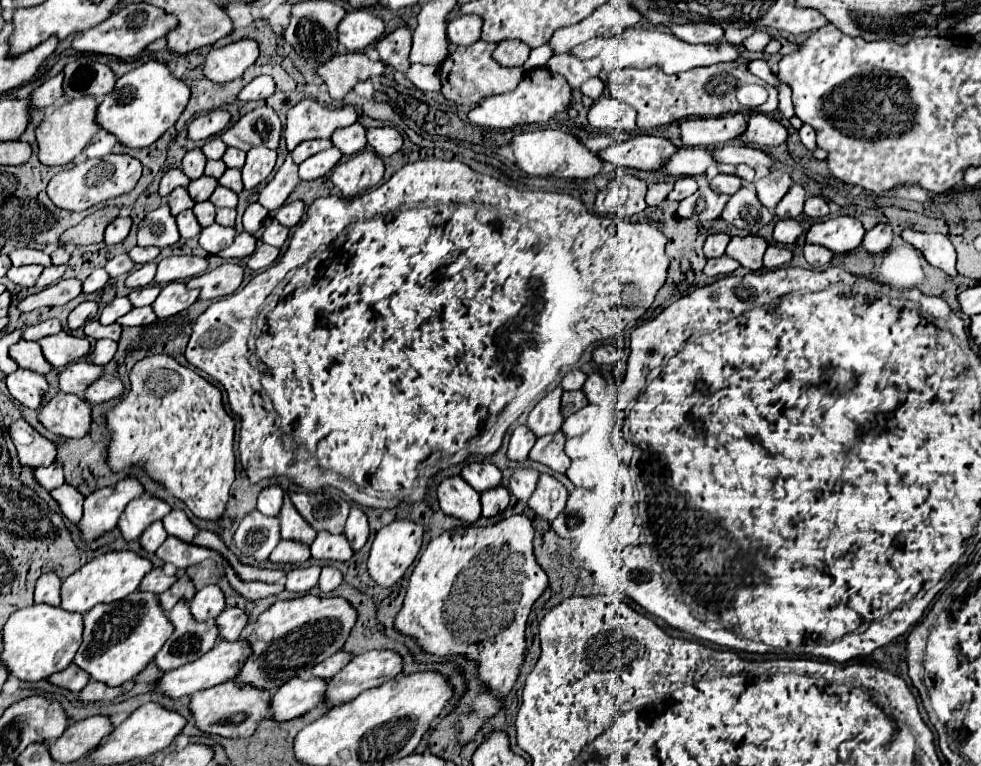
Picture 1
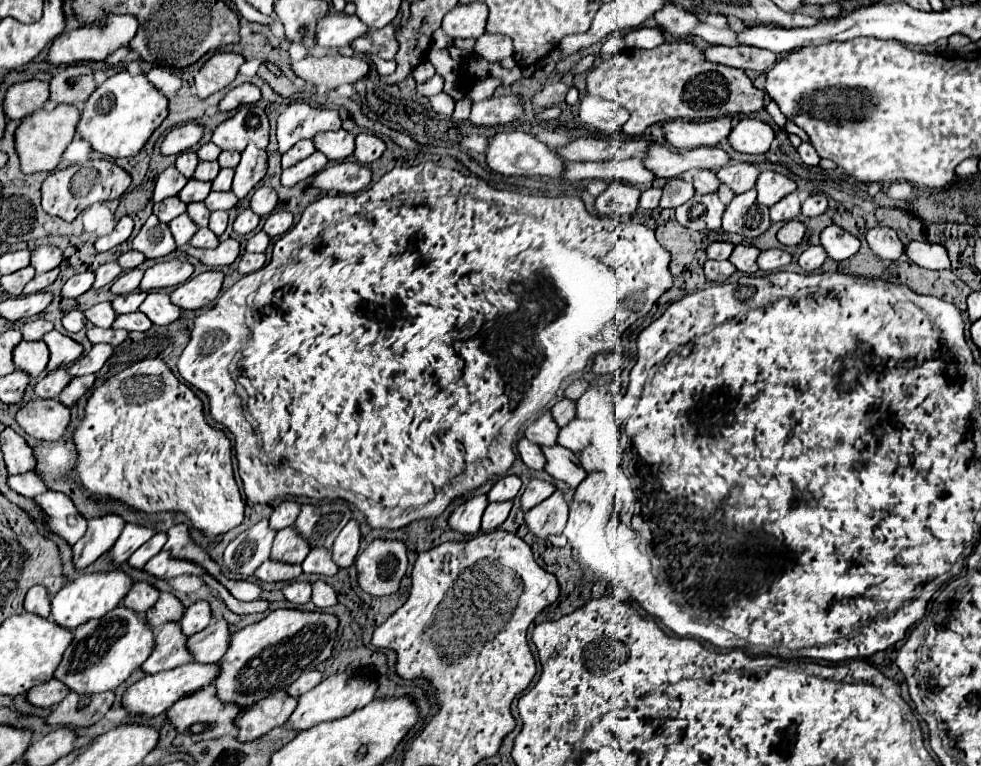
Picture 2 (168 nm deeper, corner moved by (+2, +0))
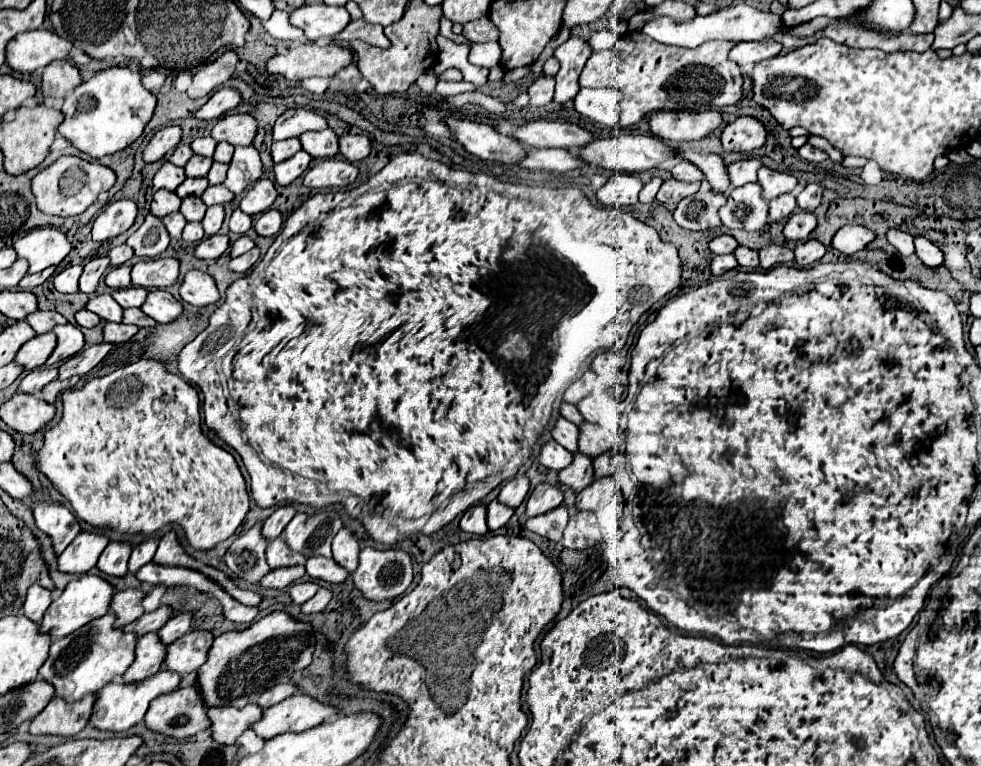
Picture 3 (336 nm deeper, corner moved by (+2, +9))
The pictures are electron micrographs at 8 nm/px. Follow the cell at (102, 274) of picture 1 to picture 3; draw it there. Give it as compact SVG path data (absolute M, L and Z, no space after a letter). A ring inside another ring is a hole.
M82 265L66 267L62 273L54 277L54 287L60 293L76 293L78 291L78 279L82 275Z

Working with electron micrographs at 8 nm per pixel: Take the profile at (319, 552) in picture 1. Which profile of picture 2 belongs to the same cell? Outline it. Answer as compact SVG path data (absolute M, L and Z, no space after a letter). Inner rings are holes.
M310 550L306 560L302 562L304 574L320 574L320 576L334 576L338 566L330 560L330 550Z

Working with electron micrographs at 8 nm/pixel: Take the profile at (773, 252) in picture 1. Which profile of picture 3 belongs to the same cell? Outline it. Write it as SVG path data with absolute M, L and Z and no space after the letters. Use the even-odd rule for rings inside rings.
M768 245L768 247L762 247L758 253L760 253L760 267L762 269L772 269L774 265L794 261L794 253L786 245Z

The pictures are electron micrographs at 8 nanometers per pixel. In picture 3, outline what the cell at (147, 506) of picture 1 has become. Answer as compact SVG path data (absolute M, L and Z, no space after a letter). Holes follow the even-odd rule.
M112 541L104 549L104 553L100 555L98 569L104 571L106 575L122 577L122 575L128 573L128 557L130 557L130 553L132 553L132 545L130 543Z

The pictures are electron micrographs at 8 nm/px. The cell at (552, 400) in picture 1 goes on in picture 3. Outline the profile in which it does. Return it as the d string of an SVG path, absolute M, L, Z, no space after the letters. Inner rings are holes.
M558 417L558 421L552 427L550 435L552 435L552 439L556 443L560 443L562 447L566 447L568 451L572 451L572 453L578 451L578 445L576 445L576 441L578 441L578 427L574 423L566 421L564 417Z

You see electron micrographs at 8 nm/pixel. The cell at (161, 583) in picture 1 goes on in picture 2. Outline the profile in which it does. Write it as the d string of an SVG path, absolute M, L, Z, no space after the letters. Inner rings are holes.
M136 582L130 588L130 592L126 594L126 598L122 600L122 606L134 610L136 614L144 614L148 608L152 608L156 604L158 596L160 596L160 592L154 586L146 584L146 582Z

